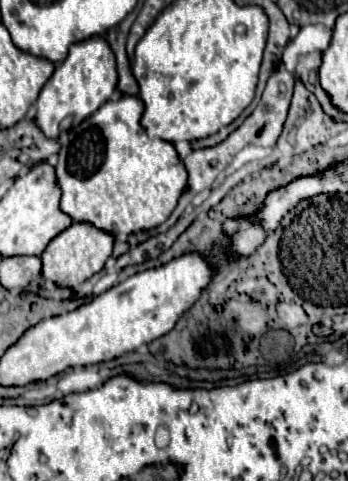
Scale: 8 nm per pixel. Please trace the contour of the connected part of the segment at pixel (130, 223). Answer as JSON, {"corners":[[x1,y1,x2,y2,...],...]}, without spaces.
{"corners":[[122,94,118,100,108,100,98,112,88,116,76,128,70,128,58,136,60,140,60,158,56,164,56,176,62,190,60,210,66,212,76,222,92,222,106,232,138,232,150,230,162,224,172,210,180,194,186,188,188,172,182,164,172,142,152,138,140,124,144,114,144,102,138,96]]}

